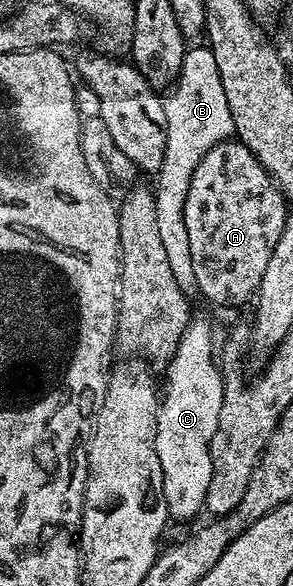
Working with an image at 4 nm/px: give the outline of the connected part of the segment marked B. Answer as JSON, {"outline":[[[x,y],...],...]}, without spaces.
{"outline":[[[209,47],[187,48],[182,66],[178,68],[177,77],[174,78],[162,97],[162,107],[166,120],[168,148],[166,150],[166,164],[161,165],[156,174],[156,180],[158,180],[154,195],[156,227],[160,227],[160,240],[164,243],[164,251],[168,251],[168,263],[172,267],[176,279],[182,284],[183,289],[190,291],[196,285],[195,263],[193,255],[190,253],[191,241],[188,239],[188,231],[184,223],[184,203],[190,190],[192,175],[196,171],[200,159],[204,159],[204,155],[208,155],[208,151],[212,151],[212,147],[216,147],[221,141],[231,140],[235,136],[232,111],[228,109],[228,95],[224,93],[224,83],[220,83],[220,67],[216,67],[216,55],[212,55]]]}

